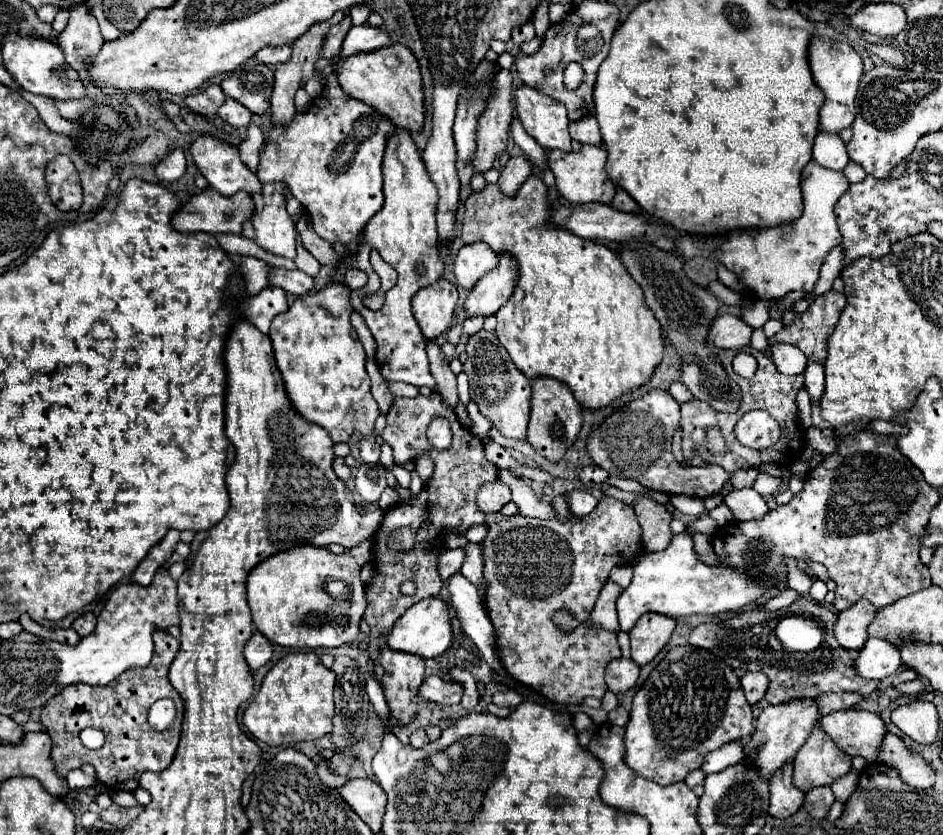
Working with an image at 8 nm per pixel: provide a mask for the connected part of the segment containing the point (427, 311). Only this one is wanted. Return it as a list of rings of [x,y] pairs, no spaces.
[[[444,276],[432,286],[424,286],[412,298],[412,312],[420,324],[424,338],[434,340],[452,324],[452,314],[458,302],[458,290]]]

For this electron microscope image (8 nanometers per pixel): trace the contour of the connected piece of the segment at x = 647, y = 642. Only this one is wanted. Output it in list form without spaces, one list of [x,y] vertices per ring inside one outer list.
[[[642,614],[642,618],[630,630],[632,660],[638,666],[648,664],[670,640],[676,620],[666,618],[664,614]]]

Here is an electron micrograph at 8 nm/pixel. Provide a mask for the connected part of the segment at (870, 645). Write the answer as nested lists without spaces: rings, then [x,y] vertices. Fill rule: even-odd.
[[[868,638],[860,656],[856,658],[858,674],[870,680],[882,680],[898,672],[902,664],[900,648],[884,638]]]

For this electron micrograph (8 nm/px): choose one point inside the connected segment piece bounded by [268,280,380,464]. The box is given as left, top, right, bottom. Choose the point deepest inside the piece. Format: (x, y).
(321, 358)

